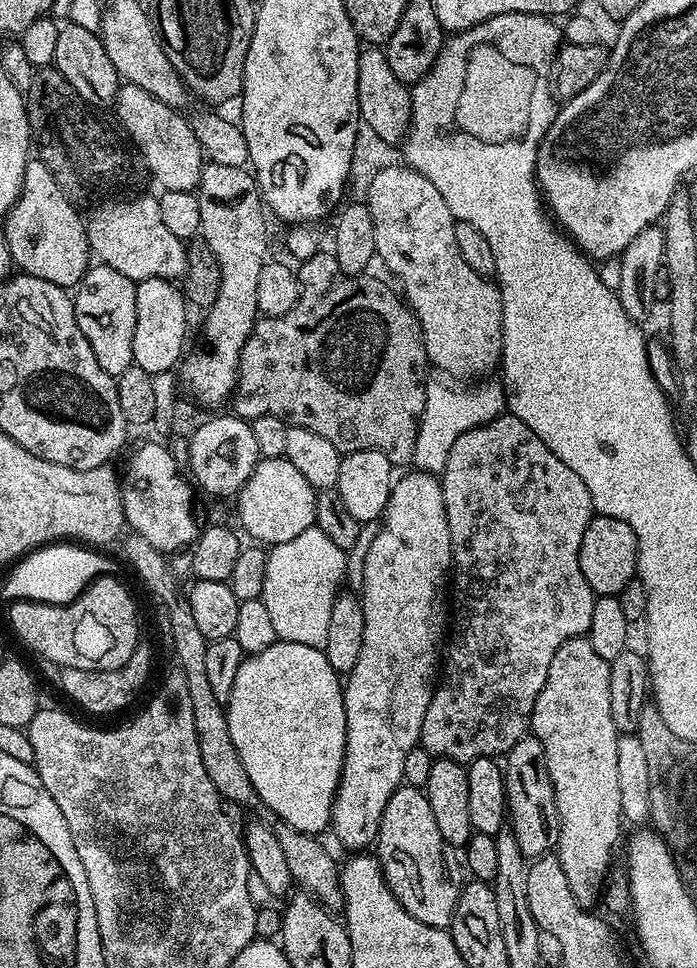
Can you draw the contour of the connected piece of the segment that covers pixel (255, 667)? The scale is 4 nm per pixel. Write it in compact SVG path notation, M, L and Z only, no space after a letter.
M277 639L275 644L266 646L266 650L245 655L244 661L238 666L238 675L234 677L234 690L226 697L226 711L229 724L230 737L237 748L238 757L246 768L250 782L259 796L259 803L269 808L277 817L279 823L309 834L320 834L327 829L332 822L332 802L336 797L336 790L340 785L340 775L344 765L344 750L346 748L346 706L344 705L344 689L342 676L330 666L323 650L314 646L302 646L302 642L290 642Z

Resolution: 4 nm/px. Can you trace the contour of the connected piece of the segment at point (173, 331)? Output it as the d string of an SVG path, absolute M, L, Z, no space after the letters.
M146 278L136 285L136 309L138 318L134 322L134 358L133 364L137 364L142 370L146 370L153 378L160 378L163 372L168 372L181 363L185 355L184 335L188 332L188 312L190 305L184 298L183 291L173 281L162 278Z

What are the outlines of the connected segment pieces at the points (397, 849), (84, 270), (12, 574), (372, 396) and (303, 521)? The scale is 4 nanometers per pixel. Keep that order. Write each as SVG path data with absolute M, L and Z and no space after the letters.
M407 786L396 788L394 794L390 794L382 814L374 841L374 855L380 862L384 881L394 898L407 912L414 914L418 922L426 922L426 926L448 928L452 923L458 883L448 869L447 854L442 834L434 822L434 810L430 810L424 789Z
M39 158L29 159L20 197L2 220L2 231L6 234L6 243L10 245L12 263L23 275L42 278L45 282L54 282L54 286L65 290L75 289L80 279L88 273L90 267L90 249L88 246L88 229L85 217L76 213L77 205L58 186L54 174Z
M57 542L35 552L11 565L8 578L2 586L5 601L40 600L43 604L69 604L75 600L93 580L115 573L116 564L103 556L103 551L81 546L76 542Z
M318 251L310 259L303 261L299 265L298 275L300 278L300 297L294 310L281 316L265 316L257 319L256 325L252 327L252 332L242 346L242 354L238 362L238 374L236 375L236 391L230 397L231 411L249 422L254 418L262 418L262 414L274 414L274 418L282 418L289 425L314 430L314 434L322 434L322 438L326 438L326 442L334 442L334 446L341 454L357 452L358 450L378 450L382 454L386 454L386 458L390 458L390 462L394 466L411 465L418 438L418 426L424 409L424 389L426 387L424 368L429 367L428 355L424 349L424 335L420 329L420 323L416 321L416 315L397 293L396 297L382 281L375 280L372 274L347 276L338 266L331 251Z
M283 456L261 458L234 500L239 527L244 527L256 539L253 541L264 546L290 542L290 538L298 538L302 530L315 525L316 494L317 489L312 488L310 482L302 478L302 473Z

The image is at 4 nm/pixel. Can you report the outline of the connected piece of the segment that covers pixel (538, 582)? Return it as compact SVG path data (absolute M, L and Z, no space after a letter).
M501 414L490 422L478 426L474 430L466 430L450 446L450 454L446 458L446 466L439 477L442 498L446 506L446 522L450 526L450 546L452 547L452 566L450 569L450 592L456 595L456 613L450 616L450 632L446 651L442 656L442 675L430 698L430 706L426 706L426 718L422 718L419 747L424 748L433 758L453 760L465 766L472 761L491 756L503 757L523 736L529 735L532 722L534 702L538 702L538 694L542 686L546 686L546 674L550 674L550 662L554 662L554 654L558 654L558 646L575 636L587 637L590 630L590 618L594 615L596 593L590 582L586 582L586 574L582 574L580 565L580 547L582 534L586 534L586 526L592 521L594 509L590 490L586 490L586 482L566 466L552 451L522 422L517 416Z

